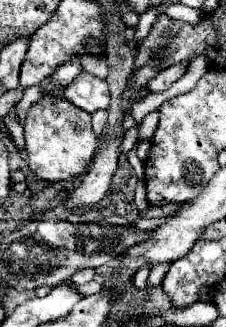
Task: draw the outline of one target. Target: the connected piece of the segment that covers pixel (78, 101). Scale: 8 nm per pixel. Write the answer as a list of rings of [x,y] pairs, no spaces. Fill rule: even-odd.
[[[90,73],[78,75],[76,81],[66,89],[64,97],[72,105],[88,113],[96,113],[98,109],[108,109],[108,103],[110,103],[110,91],[108,91],[106,81]]]

